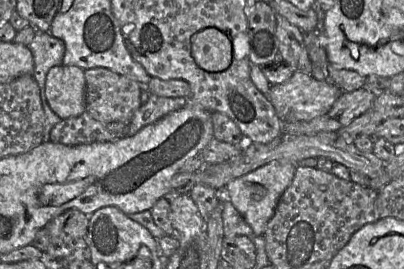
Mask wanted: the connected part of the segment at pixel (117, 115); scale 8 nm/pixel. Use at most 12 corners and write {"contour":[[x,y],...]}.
{"contour":[[107,68],[84,70],[86,111],[131,121],[145,87]]}

